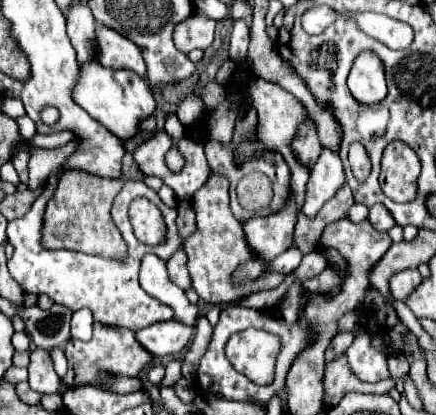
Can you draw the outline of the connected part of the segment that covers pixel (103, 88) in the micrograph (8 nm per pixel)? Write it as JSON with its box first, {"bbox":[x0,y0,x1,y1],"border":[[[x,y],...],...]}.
{"bbox":[72,60,156,140],"border":[[[96,60],[80,64],[80,76],[72,88],[72,98],[80,104],[80,108],[84,108],[92,118],[104,124],[120,140],[132,138],[140,128],[140,120],[152,116],[156,108],[150,86],[144,78],[136,76],[136,72],[132,70],[104,68]]]}

